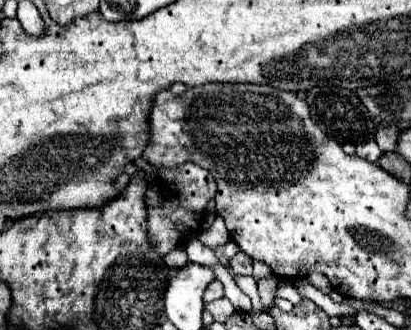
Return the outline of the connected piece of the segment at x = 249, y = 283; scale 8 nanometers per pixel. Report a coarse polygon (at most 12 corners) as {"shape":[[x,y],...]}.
{"shape":[[237,277],[237,285],[251,297],[257,309],[265,311],[253,277]]}

